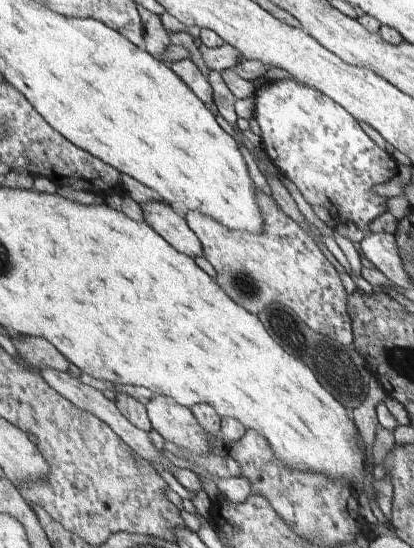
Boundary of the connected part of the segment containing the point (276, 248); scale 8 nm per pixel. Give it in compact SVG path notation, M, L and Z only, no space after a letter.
M257 187L265 230L255 234L227 228L201 211L183 212L203 246L203 254L216 270L215 280L244 309L257 315L266 305L279 303L291 308L313 332L327 336L341 346L353 346L351 317L345 287L333 264L319 249L314 238Z

